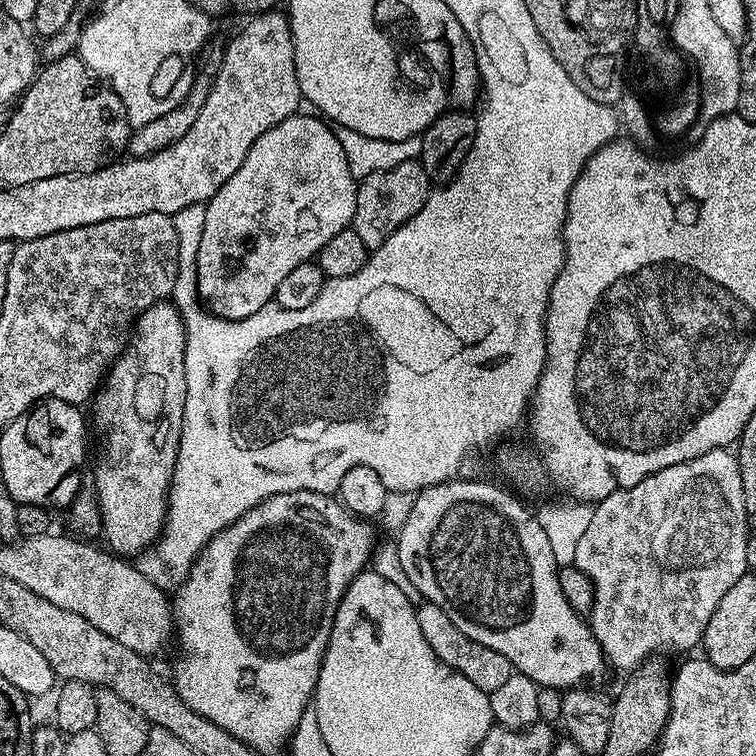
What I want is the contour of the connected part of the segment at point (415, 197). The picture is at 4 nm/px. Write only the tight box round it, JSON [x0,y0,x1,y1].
[351,159,430,250]

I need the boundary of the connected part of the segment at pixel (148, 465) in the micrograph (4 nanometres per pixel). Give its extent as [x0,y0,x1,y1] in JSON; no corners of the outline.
[90,302,186,558]

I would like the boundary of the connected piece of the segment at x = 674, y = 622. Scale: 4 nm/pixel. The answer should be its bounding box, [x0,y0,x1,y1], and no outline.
[574,448,749,674]

